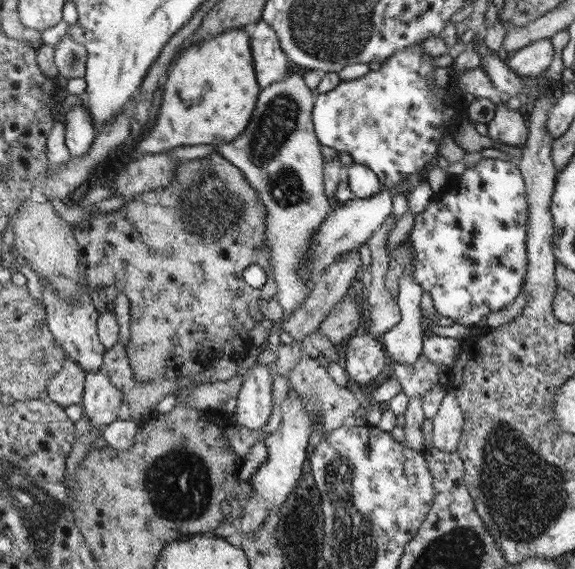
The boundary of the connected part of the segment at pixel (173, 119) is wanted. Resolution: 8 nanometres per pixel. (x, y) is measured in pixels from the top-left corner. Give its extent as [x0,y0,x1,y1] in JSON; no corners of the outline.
[134,28,260,154]

